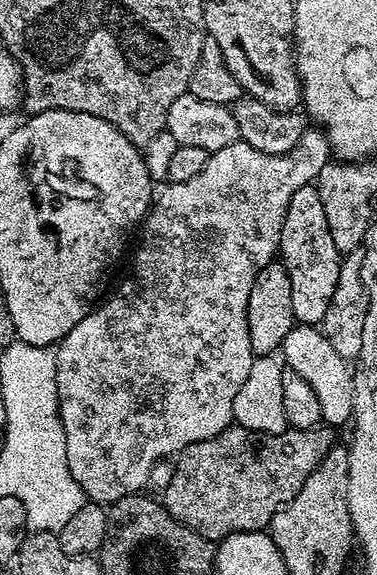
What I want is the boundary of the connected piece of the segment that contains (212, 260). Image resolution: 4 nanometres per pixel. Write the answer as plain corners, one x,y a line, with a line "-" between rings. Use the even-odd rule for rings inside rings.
319,127
304,128
303,138
290,151
281,155
257,151
240,139
210,154
205,163
205,171
193,175
193,179
185,179
185,183
170,182
166,186
168,189
160,197
158,194
154,198
141,225
143,242
135,253
135,278
125,282
107,302
104,300
98,307
92,308
91,312
85,315
85,319
81,319
81,323
77,323
77,327
73,327
73,331
64,336
55,349
59,418
65,431
65,455
71,477
83,489
84,498
95,503
110,503
138,494
146,490
143,488
146,487
155,464
162,457
174,458
182,453
185,447
216,437
232,424
233,399
237,399
237,391
241,391
241,383
245,383
246,377
249,376
249,367
253,367
257,356
249,343
247,322
249,291
253,291
253,279
257,279
257,271
261,271
261,267
276,260
281,227
285,223
285,211
289,211
289,199
293,199
293,191
301,191
301,187
312,184
331,156
327,134

